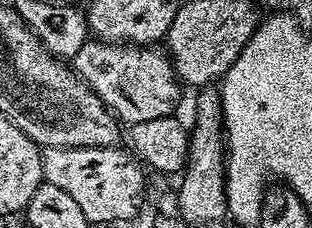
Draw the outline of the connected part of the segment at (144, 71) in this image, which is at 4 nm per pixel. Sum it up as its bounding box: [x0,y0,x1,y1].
[71,39,181,122]

